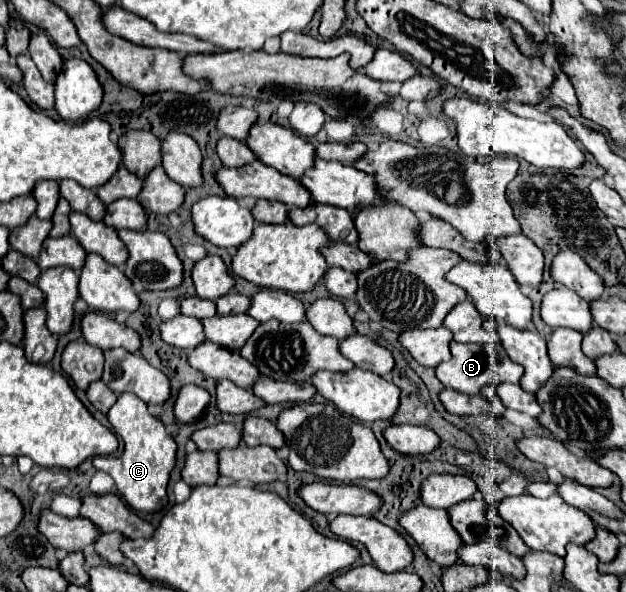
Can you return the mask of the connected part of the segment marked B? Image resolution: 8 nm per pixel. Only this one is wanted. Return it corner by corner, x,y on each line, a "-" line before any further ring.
453,340
451,344
451,360
437,364
435,368
437,378
443,386
453,388
463,394
479,394
483,386
495,382
513,382
519,384
523,376
523,368
513,364
501,346
485,346
485,344
459,344

